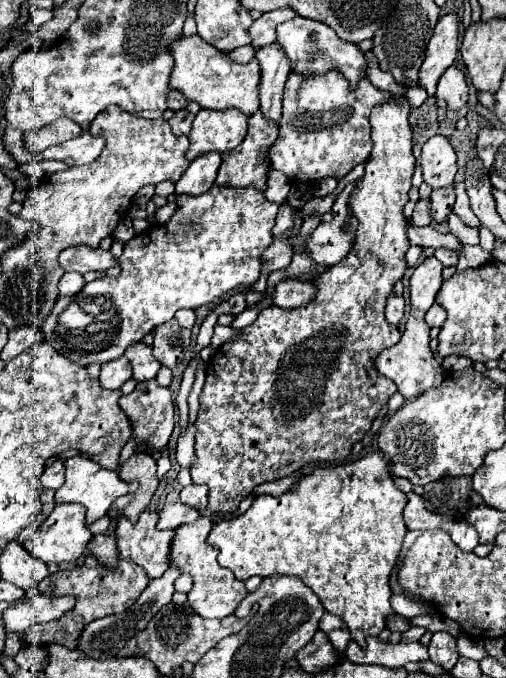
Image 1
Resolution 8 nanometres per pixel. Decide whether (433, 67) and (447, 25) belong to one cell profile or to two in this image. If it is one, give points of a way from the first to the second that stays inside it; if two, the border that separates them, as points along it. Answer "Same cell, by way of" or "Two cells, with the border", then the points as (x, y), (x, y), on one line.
Same cell, by way of (445, 59)

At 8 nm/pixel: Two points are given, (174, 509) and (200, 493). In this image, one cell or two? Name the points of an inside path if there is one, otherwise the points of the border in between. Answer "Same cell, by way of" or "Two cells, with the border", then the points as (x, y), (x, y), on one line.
Two cells, with the border (180, 489), (179, 499), (184, 504), (187, 504), (189, 507), (195, 508), (196, 510), (200, 511)

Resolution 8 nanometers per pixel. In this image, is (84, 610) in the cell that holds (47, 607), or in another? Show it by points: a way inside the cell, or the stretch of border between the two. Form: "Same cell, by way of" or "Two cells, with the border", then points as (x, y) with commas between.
Two cells, with the border (30, 646), (27, 643), (27, 631), (37, 623), (49, 622), (61, 618), (68, 610), (71, 610), (75, 606), (76, 599), (72, 596)

